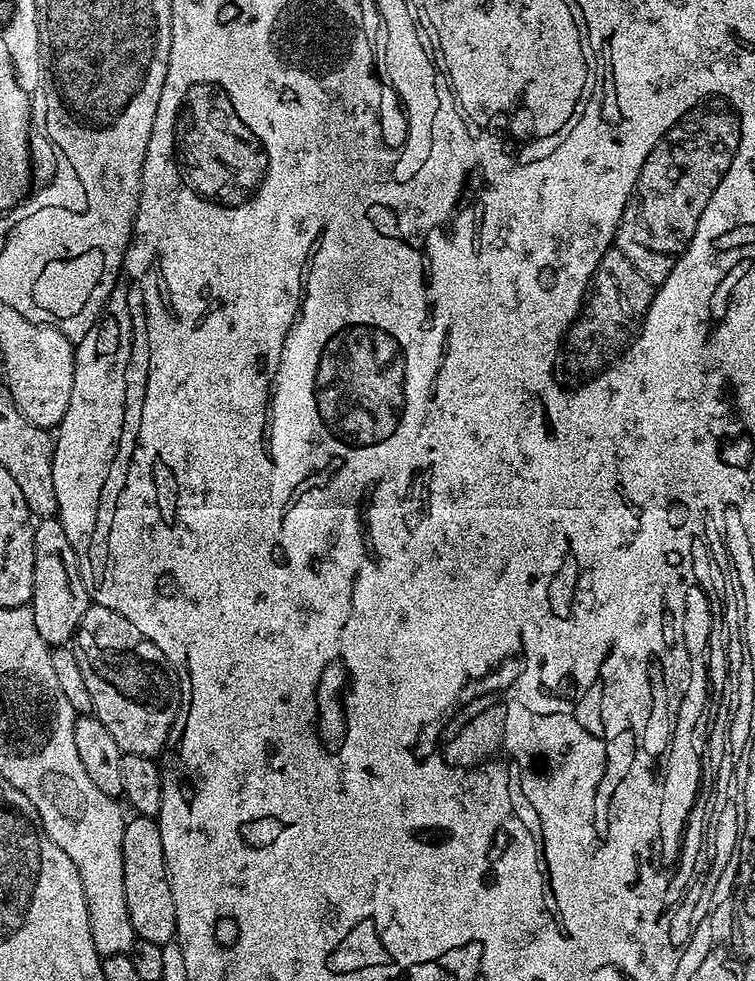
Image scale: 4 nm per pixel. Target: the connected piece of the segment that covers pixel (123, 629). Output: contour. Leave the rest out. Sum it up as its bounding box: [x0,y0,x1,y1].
[74,603,182,757]

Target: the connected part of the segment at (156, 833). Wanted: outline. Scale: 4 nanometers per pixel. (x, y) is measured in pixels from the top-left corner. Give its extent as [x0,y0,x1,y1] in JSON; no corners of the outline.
[122,814,176,946]

